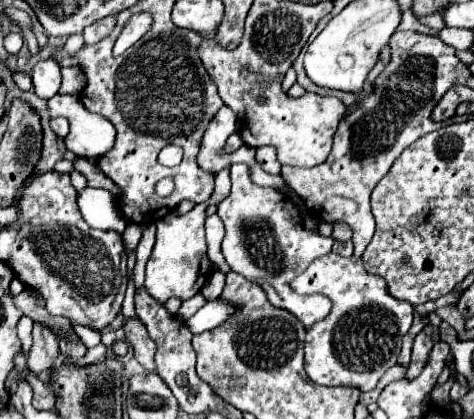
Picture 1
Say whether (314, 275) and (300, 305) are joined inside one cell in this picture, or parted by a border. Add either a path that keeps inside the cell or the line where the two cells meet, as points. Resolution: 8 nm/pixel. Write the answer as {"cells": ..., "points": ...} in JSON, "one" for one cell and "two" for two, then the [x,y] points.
{"cells":"two","points":[[327,296],[319,293],[304,295],[295,292],[291,288],[291,282],[297,276],[305,273],[305,270],[315,260],[322,257]]}

